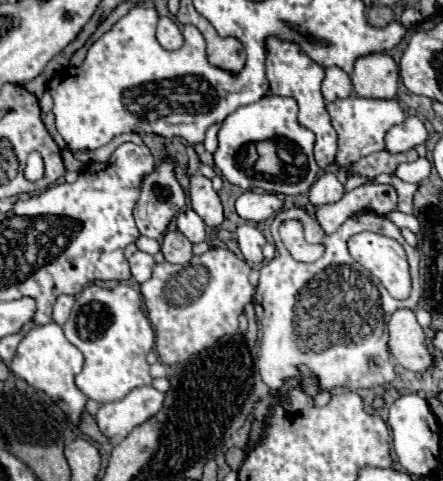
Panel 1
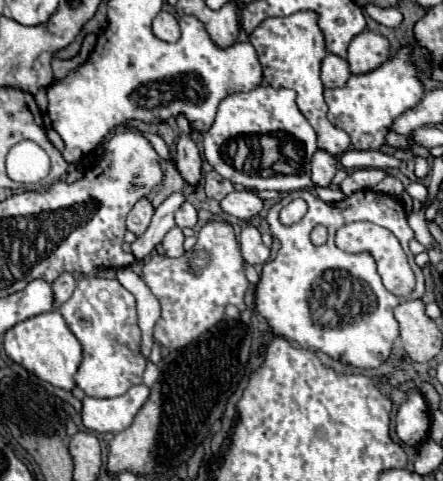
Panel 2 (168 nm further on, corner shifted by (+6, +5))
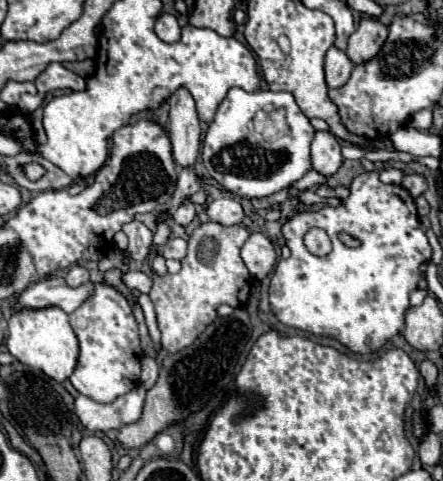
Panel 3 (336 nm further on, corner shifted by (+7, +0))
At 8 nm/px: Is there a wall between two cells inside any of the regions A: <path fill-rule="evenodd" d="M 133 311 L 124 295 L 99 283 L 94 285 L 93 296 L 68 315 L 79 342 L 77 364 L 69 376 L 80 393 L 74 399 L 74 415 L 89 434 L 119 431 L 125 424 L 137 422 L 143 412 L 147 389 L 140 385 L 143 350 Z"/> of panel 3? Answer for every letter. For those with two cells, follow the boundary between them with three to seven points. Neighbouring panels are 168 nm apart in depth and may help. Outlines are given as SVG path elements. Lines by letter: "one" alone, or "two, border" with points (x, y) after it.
A: two, border (139, 385), (135, 385), (126, 393), (108, 402), (96, 401), (84, 394), (80, 395)

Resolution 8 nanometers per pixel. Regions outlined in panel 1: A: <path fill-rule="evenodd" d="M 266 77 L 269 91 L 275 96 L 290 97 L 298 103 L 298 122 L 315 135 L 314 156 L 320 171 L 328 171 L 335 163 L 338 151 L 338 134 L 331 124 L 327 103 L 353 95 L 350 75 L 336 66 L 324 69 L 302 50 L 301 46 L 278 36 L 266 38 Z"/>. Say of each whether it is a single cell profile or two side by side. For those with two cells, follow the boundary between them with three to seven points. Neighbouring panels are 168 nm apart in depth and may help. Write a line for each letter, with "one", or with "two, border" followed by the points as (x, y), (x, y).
A: two, border (325, 69), (320, 90), (327, 102)

